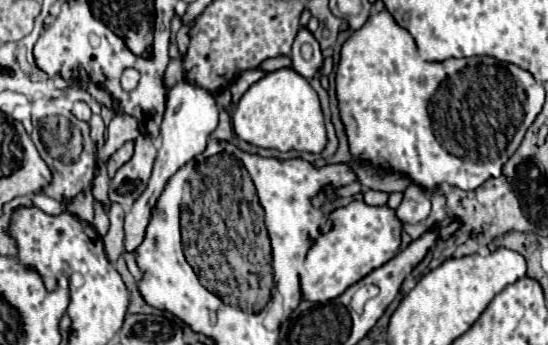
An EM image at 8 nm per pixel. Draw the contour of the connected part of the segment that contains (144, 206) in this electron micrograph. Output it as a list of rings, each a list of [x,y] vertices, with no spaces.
[[[180,81],[178,85],[174,85],[168,93],[168,101],[166,101],[166,113],[164,113],[164,121],[162,121],[162,145],[158,149],[158,157],[154,163],[154,171],[152,177],[148,181],[146,191],[134,201],[132,211],[126,215],[126,223],[124,223],[124,249],[128,253],[134,253],[140,245],[140,241],[144,241],[144,229],[148,227],[152,209],[156,207],[156,201],[160,197],[160,193],[164,191],[164,185],[168,183],[168,179],[180,169],[184,167],[190,159],[194,159],[196,155],[200,155],[206,149],[206,143],[212,135],[212,131],[218,127],[218,107],[216,101],[210,93],[206,93],[200,87],[194,87],[186,81]]]

